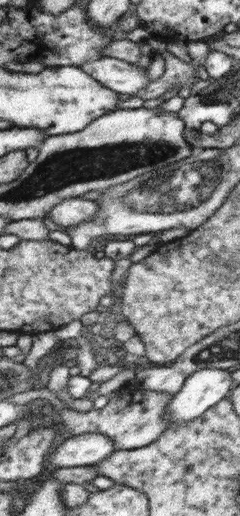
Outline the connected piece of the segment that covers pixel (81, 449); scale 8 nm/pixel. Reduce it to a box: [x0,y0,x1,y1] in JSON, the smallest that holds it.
[53,433,114,468]

